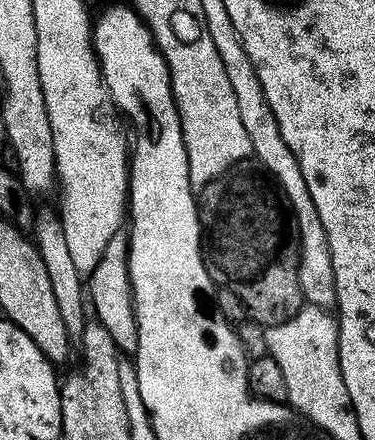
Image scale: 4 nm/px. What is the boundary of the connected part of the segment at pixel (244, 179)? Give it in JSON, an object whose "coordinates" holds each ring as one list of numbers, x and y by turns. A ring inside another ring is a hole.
{"coordinates":[[253,157,241,159,239,163,227,169,223,175,217,175,211,183,207,183,205,187,201,188,196,202,198,204,198,223,202,227,202,260,212,282,219,288,227,287,246,306,246,311,250,314,247,316,263,328,274,327,276,324,292,318,304,306,302,290,300,289,300,277,298,276,298,248,300,244,298,241,298,226,294,223,294,210,290,208,290,202,286,199,286,194,282,191,277,179,257,159]]}

